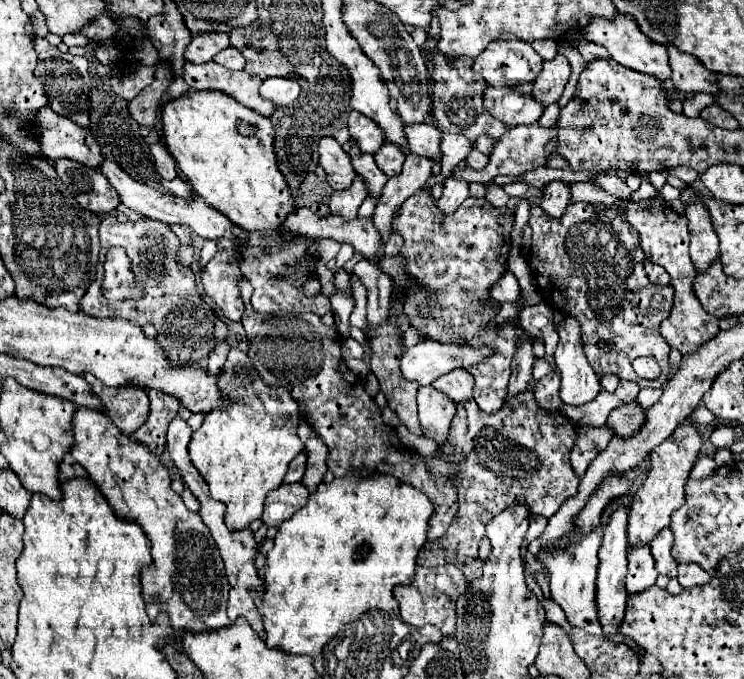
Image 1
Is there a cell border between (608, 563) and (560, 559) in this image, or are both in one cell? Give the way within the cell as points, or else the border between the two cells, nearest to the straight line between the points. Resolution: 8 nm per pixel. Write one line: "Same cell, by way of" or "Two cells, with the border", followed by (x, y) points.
Two cells, with the border (602, 538), (602, 544), (598, 553), (599, 565), (595, 590), (596, 609), (605, 636), (616, 636), (619, 633)

